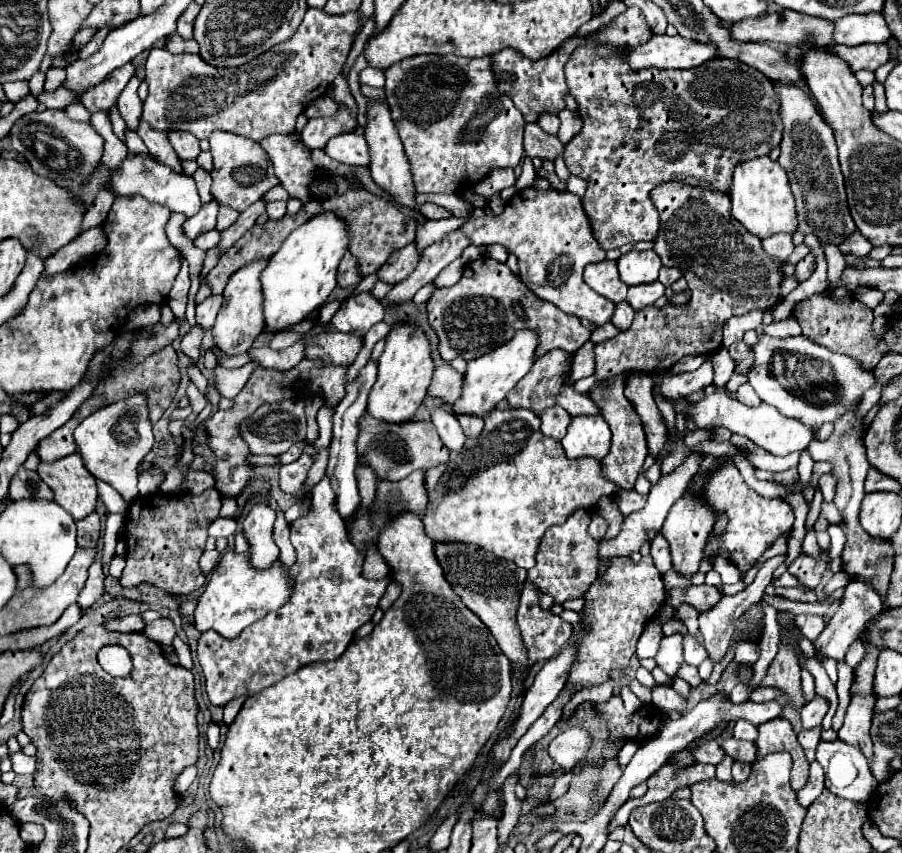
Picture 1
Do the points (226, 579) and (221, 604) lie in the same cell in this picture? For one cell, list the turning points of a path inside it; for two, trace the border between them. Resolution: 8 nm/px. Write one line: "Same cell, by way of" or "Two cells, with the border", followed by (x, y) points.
Same cell, by way of (218, 584)

